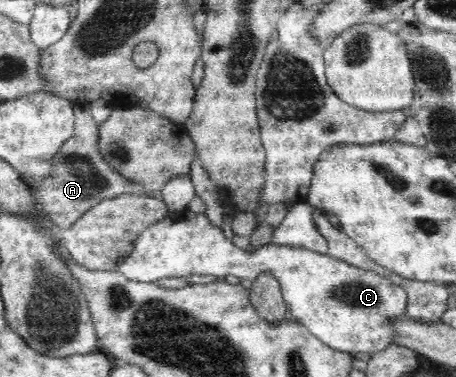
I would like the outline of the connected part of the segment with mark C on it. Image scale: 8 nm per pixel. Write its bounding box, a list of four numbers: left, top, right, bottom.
[119,208,407,355]

